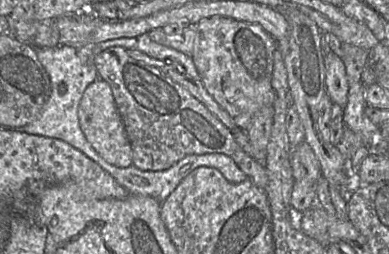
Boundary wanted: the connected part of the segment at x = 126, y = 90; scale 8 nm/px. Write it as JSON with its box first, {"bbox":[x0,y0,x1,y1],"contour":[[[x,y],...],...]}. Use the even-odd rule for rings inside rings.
{"bbox":[93,47,268,188],"contour":[[[111,47],[93,59],[99,79],[111,87],[132,148],[132,165],[141,170],[161,171],[187,155],[225,154],[235,161],[247,179],[265,188],[268,176],[264,163],[245,152],[235,141],[231,130],[186,88],[161,68],[136,57],[132,51]]]}

